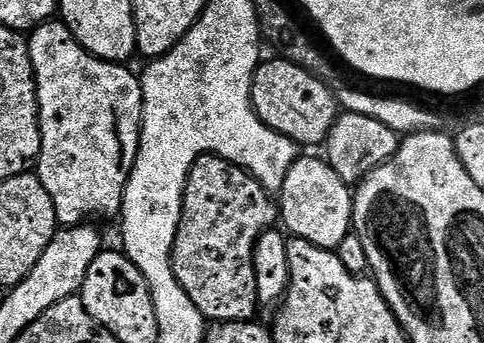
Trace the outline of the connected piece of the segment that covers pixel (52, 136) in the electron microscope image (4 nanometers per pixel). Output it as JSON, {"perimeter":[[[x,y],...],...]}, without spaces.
{"perimeter":[[[51,21],[42,23],[29,32],[28,42],[30,44],[30,56],[32,57],[32,69],[34,70],[34,80],[38,90],[38,124],[42,130],[42,148],[40,157],[36,164],[36,174],[44,187],[52,197],[55,205],[55,215],[62,227],[76,227],[80,223],[87,221],[98,221],[101,215],[117,216],[122,209],[122,194],[126,192],[128,177],[134,168],[134,162],[138,156],[138,146],[140,145],[140,133],[142,132],[142,85],[137,74],[133,75],[129,71],[129,66],[120,63],[109,63],[107,59],[97,59],[90,52],[81,47],[74,39],[72,32],[66,28],[61,21]]]}

